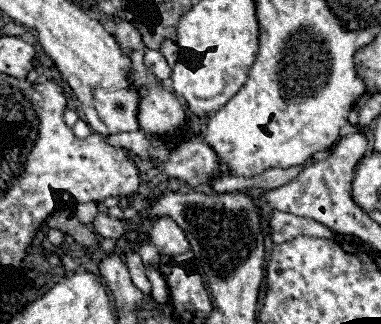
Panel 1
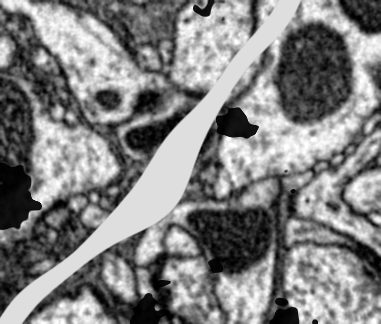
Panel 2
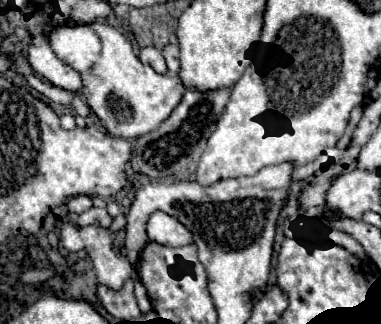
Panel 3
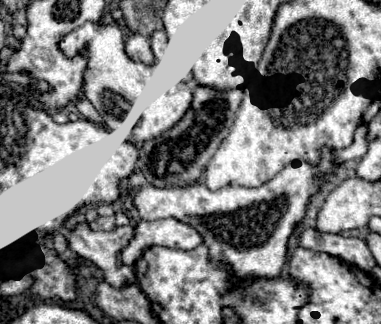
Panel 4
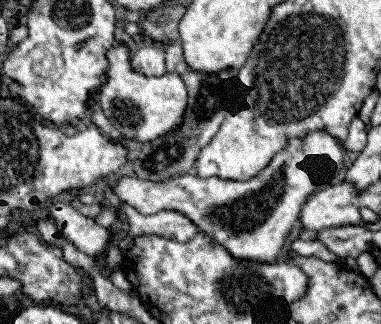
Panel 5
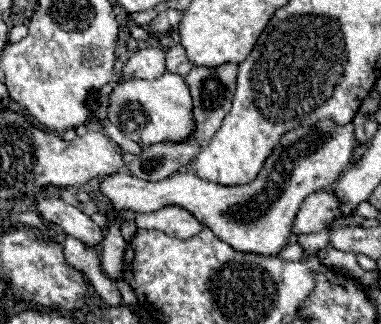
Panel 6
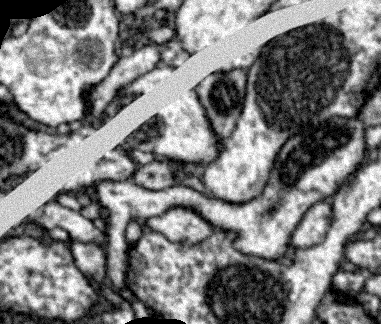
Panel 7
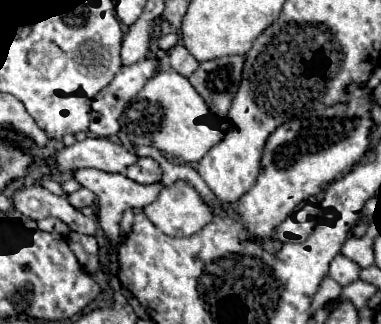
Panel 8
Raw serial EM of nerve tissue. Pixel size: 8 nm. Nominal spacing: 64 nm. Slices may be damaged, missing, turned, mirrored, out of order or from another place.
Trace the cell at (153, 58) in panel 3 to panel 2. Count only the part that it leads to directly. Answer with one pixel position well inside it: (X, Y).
(147, 57)

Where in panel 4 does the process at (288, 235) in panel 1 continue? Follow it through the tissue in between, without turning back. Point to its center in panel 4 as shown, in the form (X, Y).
(354, 251)

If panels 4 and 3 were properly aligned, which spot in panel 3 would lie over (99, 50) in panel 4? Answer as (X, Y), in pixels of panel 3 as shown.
(107, 58)

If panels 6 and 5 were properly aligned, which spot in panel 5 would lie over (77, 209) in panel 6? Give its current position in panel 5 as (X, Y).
(77, 209)

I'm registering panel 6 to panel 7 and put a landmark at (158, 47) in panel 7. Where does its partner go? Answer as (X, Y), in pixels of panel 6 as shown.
(162, 53)

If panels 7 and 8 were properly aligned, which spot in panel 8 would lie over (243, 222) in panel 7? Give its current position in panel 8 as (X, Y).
(236, 212)

